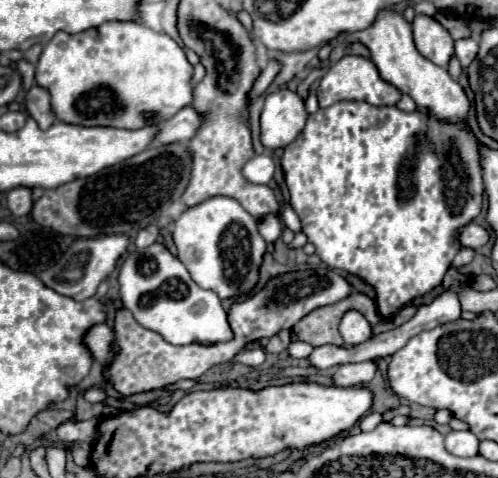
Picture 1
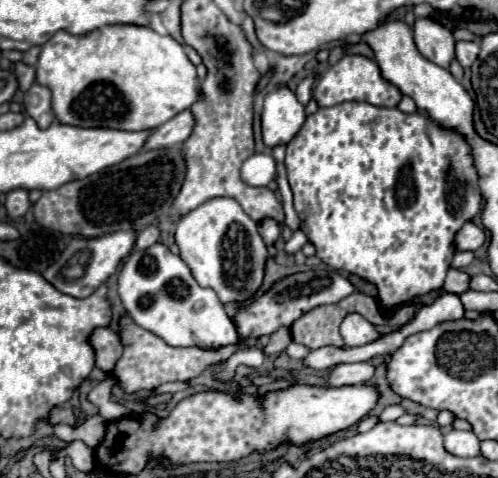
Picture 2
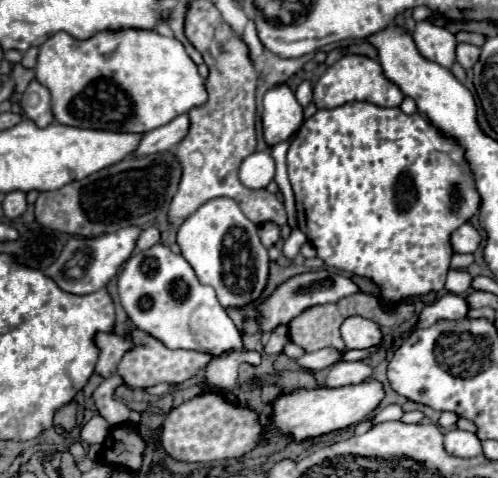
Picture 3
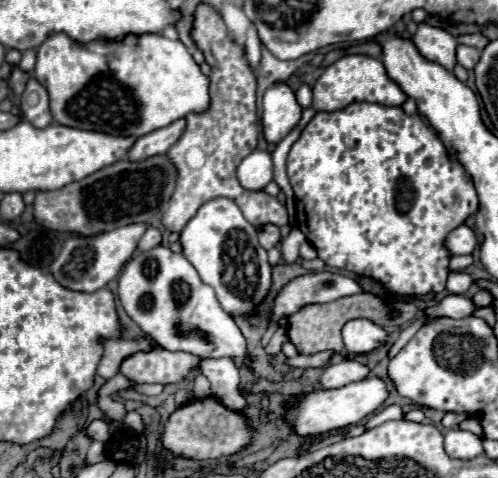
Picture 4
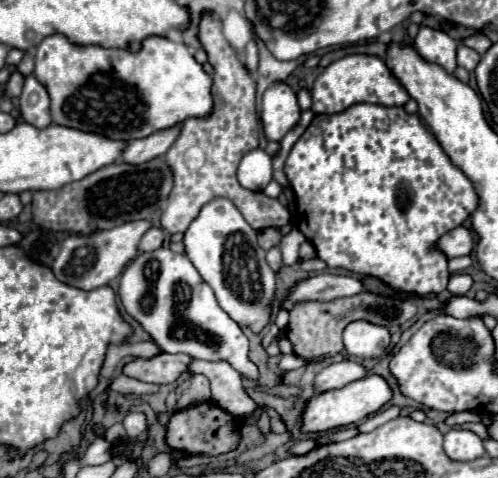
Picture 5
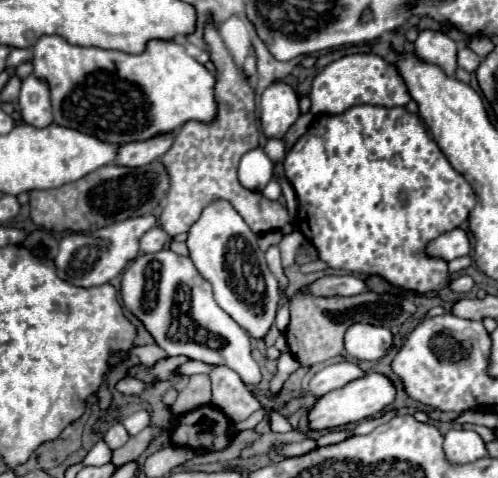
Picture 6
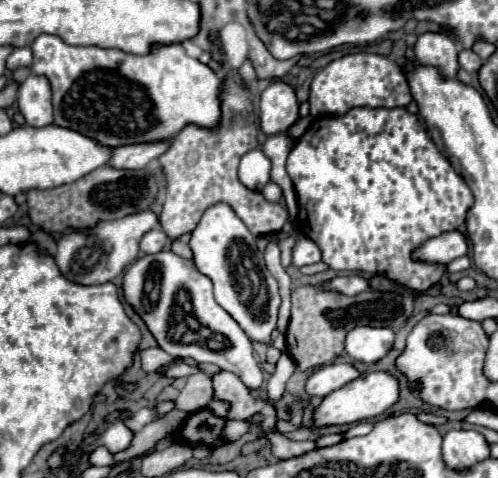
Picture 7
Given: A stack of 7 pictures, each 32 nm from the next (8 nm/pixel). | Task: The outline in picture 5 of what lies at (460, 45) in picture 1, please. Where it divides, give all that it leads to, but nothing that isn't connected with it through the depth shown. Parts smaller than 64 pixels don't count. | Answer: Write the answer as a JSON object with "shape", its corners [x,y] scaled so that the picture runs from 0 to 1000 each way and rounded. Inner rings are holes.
{"shape":[[[920,96],[920,134],[932,138],[940,151],[956,142],[956,134],[964,130],[964,113],[940,96]]]}

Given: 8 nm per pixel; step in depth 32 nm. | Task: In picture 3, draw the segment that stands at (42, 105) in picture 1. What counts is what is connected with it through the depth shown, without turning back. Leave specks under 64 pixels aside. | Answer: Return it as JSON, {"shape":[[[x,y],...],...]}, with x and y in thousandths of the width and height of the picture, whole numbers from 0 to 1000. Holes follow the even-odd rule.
{"shape":[[[64,167],[44,201],[48,238],[72,255],[76,268],[92,268],[108,255],[108,238],[100,230],[100,188],[84,180],[76,167]]]}

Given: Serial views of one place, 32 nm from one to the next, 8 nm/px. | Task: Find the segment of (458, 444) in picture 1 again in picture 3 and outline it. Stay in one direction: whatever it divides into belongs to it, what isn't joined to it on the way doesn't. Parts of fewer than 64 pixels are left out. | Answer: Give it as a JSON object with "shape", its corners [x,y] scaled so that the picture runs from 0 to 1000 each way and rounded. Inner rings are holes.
{"shape":[[[904,900],[892,908],[892,937],[908,954],[924,958],[948,958],[968,950],[964,921],[952,904],[932,904],[932,900]]]}

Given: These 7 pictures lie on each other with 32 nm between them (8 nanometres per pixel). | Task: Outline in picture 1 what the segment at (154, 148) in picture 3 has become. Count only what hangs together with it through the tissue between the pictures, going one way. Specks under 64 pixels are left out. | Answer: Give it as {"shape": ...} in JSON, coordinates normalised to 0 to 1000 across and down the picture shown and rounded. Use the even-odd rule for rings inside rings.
{"shape":[[[386,222],[365,226],[361,234],[353,234],[353,243],[341,243],[321,259],[313,293],[329,301],[378,297],[386,293],[386,285],[394,285],[394,259],[402,259],[402,251],[410,251],[410,243],[402,243]]]}

